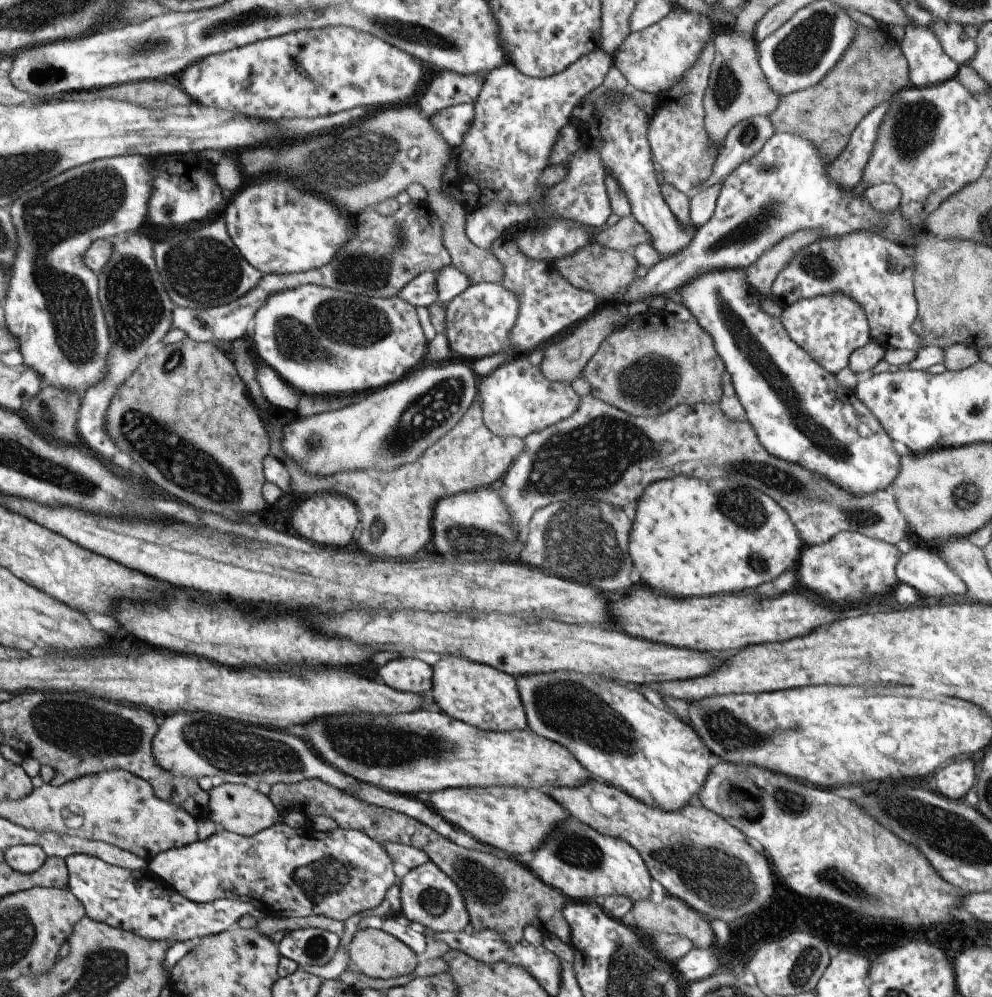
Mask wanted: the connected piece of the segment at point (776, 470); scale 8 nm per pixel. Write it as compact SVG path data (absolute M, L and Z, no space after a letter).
M590 394L583 395L580 398L579 404L576 406L576 409L571 413L571 416L557 421L555 424L552 424L539 432L528 434L525 438L523 438L523 444L521 452L513 459L513 462L509 465L509 468L502 476L502 486L499 489L500 497L508 509L512 530L517 535L521 534L522 537L527 529L530 516L537 509L540 509L549 503L558 503L561 501L569 502L569 500L573 498L589 498L589 501L601 501L632 514L635 512L636 502L641 496L641 493L652 482L669 479L674 476L685 475L688 477L697 477L698 479L709 483L715 479L726 479L727 477L731 477L740 481L743 486L756 488L758 491L761 491L763 494L769 496L769 498L772 498L781 508L783 508L783 510L787 511L789 518L792 520L794 527L797 529L800 539L802 540L804 546L807 547L820 545L826 540L829 540L834 534L841 531L857 531L861 534L866 534L867 536L878 538L884 540L885 542L890 542L892 545L899 540L908 539L905 534L905 530L907 530L906 520L896 507L894 498L889 490L875 491L865 496L856 497L850 495L844 490L841 490L840 487L830 483L826 478L820 478L818 474L806 471L804 468L801 468L796 464L788 463L784 460L779 460L778 458L771 456L768 452L765 452L765 449L759 444L756 434L753 432L752 426L746 421L746 418L743 421L729 421L728 417L720 411L718 403L694 403L689 405L677 404L677 406L669 409L667 412L660 413L654 417L634 417L633 415L628 415L627 413L624 413L623 411L604 403L599 399L596 399Z

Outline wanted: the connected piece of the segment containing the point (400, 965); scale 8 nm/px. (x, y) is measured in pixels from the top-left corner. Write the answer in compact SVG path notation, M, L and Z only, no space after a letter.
M357 929L349 942L348 955L359 973L383 980L407 976L416 966L412 949L381 929Z

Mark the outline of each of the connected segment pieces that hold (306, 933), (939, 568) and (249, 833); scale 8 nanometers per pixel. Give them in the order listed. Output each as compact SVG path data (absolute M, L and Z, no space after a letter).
M315 927L291 931L279 942L282 956L298 965L325 966L329 964L340 948L340 935Z
M913 547L894 567L898 583L914 588L925 600L935 602L939 596L963 596L966 584L935 552Z
M222 782L210 792L211 820L218 825L242 836L252 837L283 820L283 813L269 795L252 790L249 785Z

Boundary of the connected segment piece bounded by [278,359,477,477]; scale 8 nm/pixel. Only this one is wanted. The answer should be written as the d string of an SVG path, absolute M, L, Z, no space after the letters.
M447 360L444 363L440 363L435 366L428 366L425 368L415 368L409 376L405 376L405 380L399 380L397 384L389 384L389 388L381 388L381 392L371 392L369 396L361 398L359 402L353 401L349 403L349 406L332 410L329 412L323 411L321 416L313 415L306 419L289 419L287 416L278 415L278 419L284 419L284 441L282 442L284 452L298 465L300 465L309 475L316 475L317 477L329 477L333 474L340 472L347 472L351 470L371 470L375 466L375 472L391 472L396 468L403 466L403 464L409 464L416 461L418 457L425 452L426 448L429 448L436 440L439 440L446 432L449 432L450 428L455 426L455 423L463 416L463 413L469 408L469 405L477 398L475 387L475 376L473 376L473 370L468 364L463 362L453 362Z

